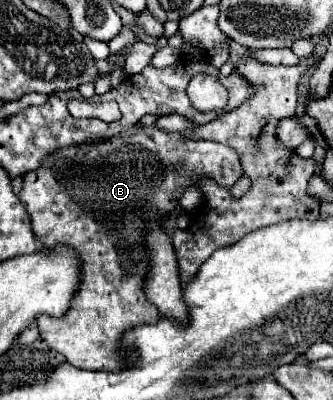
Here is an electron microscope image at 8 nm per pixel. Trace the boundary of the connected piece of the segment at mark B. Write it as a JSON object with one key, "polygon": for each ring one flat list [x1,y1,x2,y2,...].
{"polygon":[[138,128,126,130,120,136,114,136,96,144,82,144,60,154,52,154,40,170,24,174,24,188,20,200,26,204,26,210,32,218,34,234,40,238,44,248,54,244,70,244,82,258,82,284,72,300,72,306,64,318,40,316,38,328,42,340,62,354,68,364,84,370,102,370,102,372,120,372,136,364,136,352,122,346,122,338,136,326,156,324,160,320,158,310,144,298,142,278,146,274,146,260,142,256,142,230,148,218,160,220,164,214,176,208,176,202,184,186,194,184,198,178,210,176,224,186,232,186,242,176,242,166,238,154,216,142,208,140,184,140,180,132,160,132,156,128]]}

